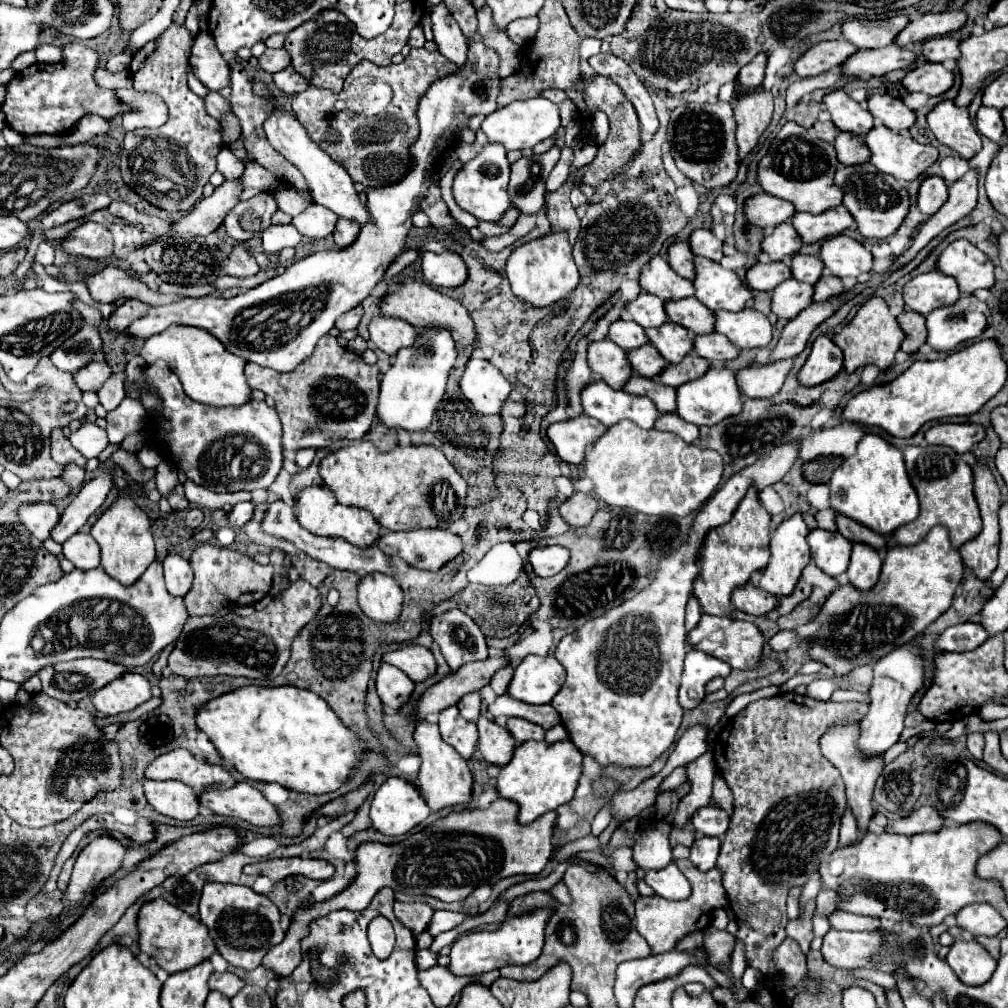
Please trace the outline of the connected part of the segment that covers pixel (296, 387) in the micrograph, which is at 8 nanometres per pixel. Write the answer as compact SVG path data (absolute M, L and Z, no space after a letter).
M332 335L320 337L312 357L302 361L292 373L276 373L256 363L248 363L244 373L250 387L274 399L282 421L284 449L320 449L334 439L362 439L376 415L380 391L378 367L364 363L360 355L342 347Z

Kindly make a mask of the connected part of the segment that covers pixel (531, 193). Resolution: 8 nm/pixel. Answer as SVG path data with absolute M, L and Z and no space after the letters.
M552 147L546 153L540 155L530 155L530 157L522 157L516 163L510 165L510 183L508 183L508 195L512 197L512 207L518 209L524 215L532 215L538 209L544 207L544 193L546 193L546 179L552 171L552 167L556 165L560 157L560 149Z

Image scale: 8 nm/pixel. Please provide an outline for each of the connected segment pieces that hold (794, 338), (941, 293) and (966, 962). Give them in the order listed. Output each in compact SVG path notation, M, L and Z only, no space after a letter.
M844 291L842 297L832 297L832 301L812 303L808 309L802 309L794 319L790 319L788 325L784 327L784 331L782 331L782 337L780 337L778 345L774 347L772 359L792 359L792 357L796 357L806 347L806 341L808 341L810 333L842 305L842 299L846 297L846 293L848 291Z
M940 271L918 275L904 285L906 307L922 315L928 315L936 307L952 305L958 297L960 291L956 281L948 275L942 275Z
M956 939L948 951L946 961L952 967L952 971L958 975L958 979L966 985L986 983L990 979L992 971L996 969L996 961L974 939L970 939L970 941Z

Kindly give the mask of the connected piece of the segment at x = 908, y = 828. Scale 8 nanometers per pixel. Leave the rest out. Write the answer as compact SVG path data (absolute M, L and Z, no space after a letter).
M924 805L914 809L910 815L894 819L888 825L888 831L892 833L904 833L904 835L916 835L926 831L938 831L942 827L942 817L936 813L934 807Z

